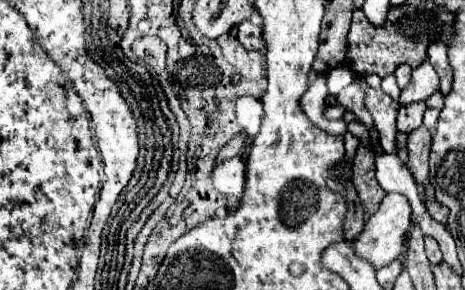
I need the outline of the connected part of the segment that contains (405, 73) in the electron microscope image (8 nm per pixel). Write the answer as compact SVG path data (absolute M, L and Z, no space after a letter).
M400 65L400 67L394 71L394 75L398 77L398 87L404 89L404 87L410 85L410 79L412 79L412 67L410 67L410 65Z

